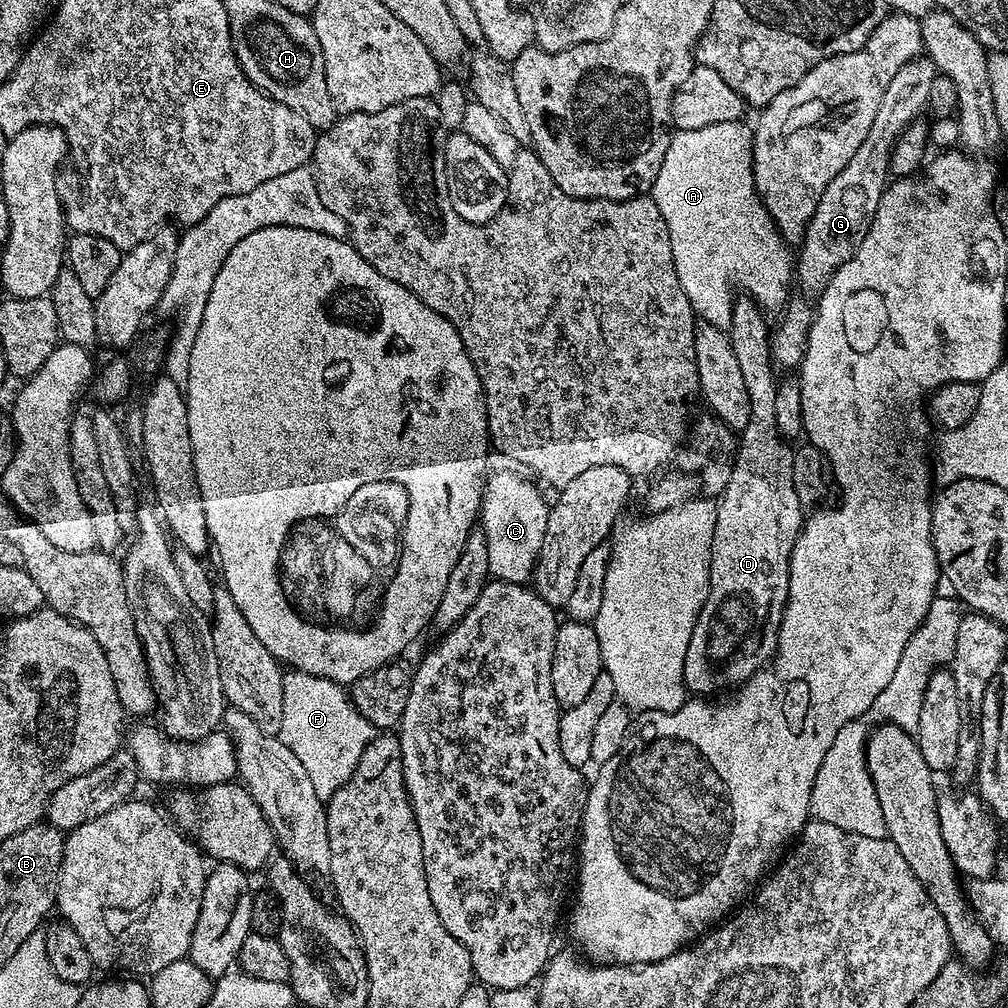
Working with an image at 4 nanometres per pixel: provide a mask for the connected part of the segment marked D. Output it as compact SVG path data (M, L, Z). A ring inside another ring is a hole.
M740 302L732 305L732 322L730 325L730 339L734 358L738 358L738 366L742 366L742 382L746 382L746 390L750 394L750 422L739 433L738 447L734 452L736 465L730 468L730 482L726 482L724 495L719 497L716 504L716 521L714 522L714 538L712 539L712 561L710 562L710 582L708 583L708 597L702 606L702 610L696 619L694 630L690 634L690 646L686 646L686 658L684 659L684 686L692 694L712 694L708 692L720 692L723 688L735 690L761 668L765 667L775 657L776 643L780 633L780 623L784 620L784 607L788 601L788 583L790 582L790 558L794 550L794 542L804 527L806 519L805 509L798 498L798 490L794 490L794 451L793 445L789 443L778 428L778 419L775 417L775 398L778 385L778 372L772 362L772 337L770 335L770 324L759 304L755 302Z

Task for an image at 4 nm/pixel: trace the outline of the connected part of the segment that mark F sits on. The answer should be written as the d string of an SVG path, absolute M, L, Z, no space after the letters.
M284 672L279 738L302 762L311 785L317 789L322 785L328 794L336 792L354 774L358 758L362 758L362 750L366 750L373 735L372 724L358 714L345 685L305 672Z

